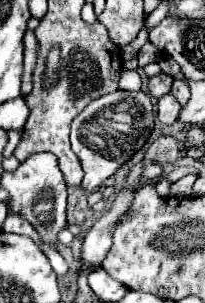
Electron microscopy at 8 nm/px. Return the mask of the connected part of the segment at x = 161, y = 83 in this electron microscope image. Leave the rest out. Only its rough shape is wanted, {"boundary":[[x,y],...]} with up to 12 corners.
{"boundary":[[168,74],[152,76],[148,92],[154,98],[170,94],[174,78]]}

